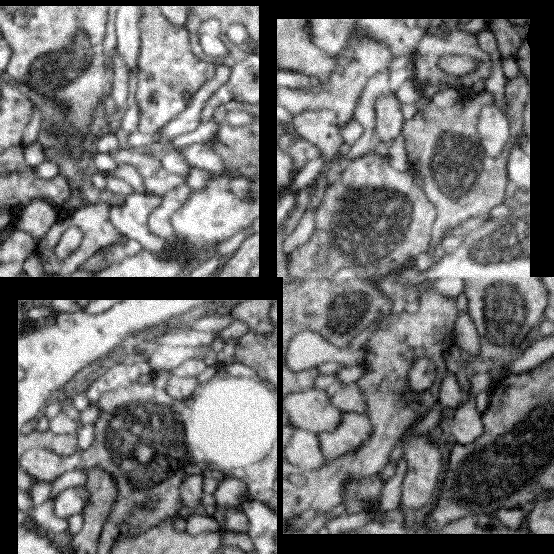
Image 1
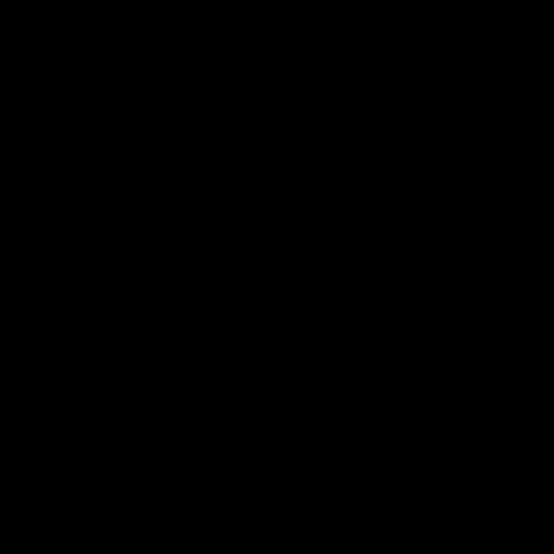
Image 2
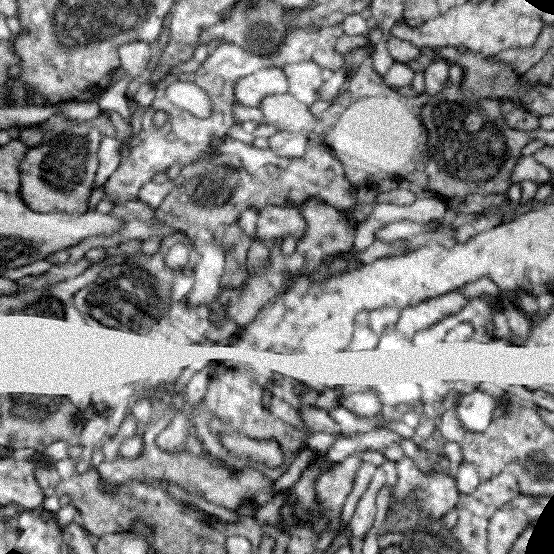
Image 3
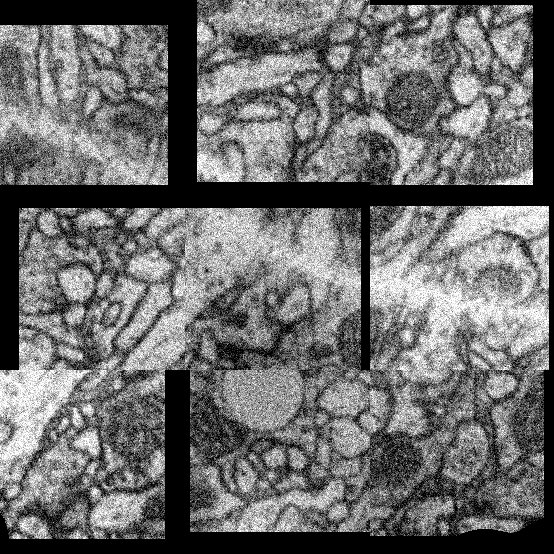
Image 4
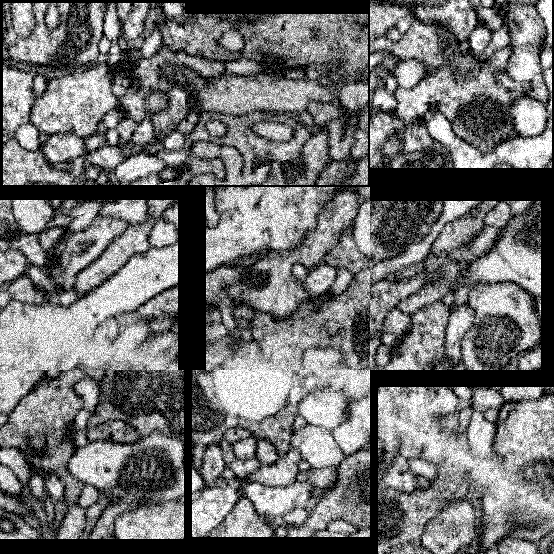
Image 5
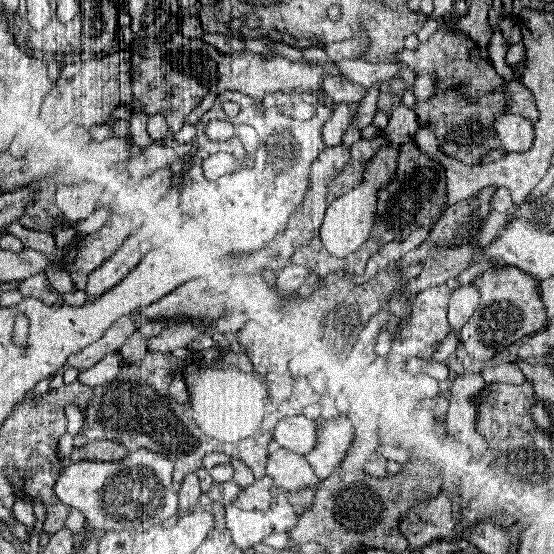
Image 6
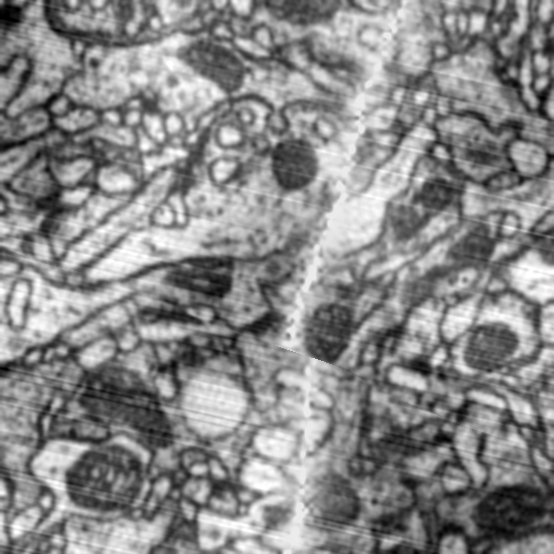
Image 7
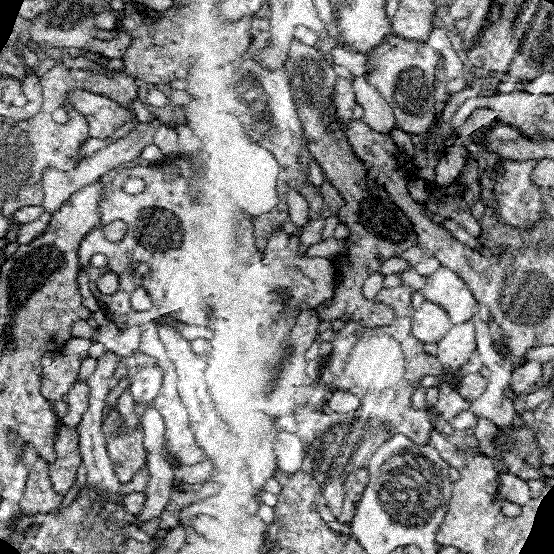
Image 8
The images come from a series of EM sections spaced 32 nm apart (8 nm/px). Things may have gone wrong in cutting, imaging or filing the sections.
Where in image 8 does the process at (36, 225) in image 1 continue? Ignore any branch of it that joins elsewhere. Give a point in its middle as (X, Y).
(126, 406)

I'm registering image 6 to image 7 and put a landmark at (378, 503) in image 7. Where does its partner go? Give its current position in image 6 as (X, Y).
(404, 499)

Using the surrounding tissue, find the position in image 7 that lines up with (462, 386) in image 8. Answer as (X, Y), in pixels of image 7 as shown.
(221, 494)

